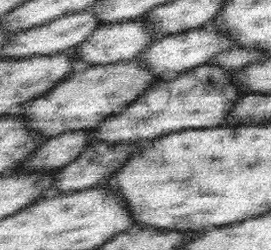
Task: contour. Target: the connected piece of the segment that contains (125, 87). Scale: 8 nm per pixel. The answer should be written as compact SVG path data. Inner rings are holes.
M128 60L123 62L116 62L106 65L95 65L85 68L83 71L78 71L73 74L69 74L65 80L61 80L56 88L53 88L48 94L38 97L31 103L23 104L25 110L20 116L23 119L27 119L27 125L33 133L37 135L43 135L43 137L51 138L65 133L68 131L84 131L87 129L93 129L95 126L99 126L105 118L113 116L121 110L125 110L129 104L138 100L141 96L145 95L155 83L159 80L163 80L165 76L155 75L151 69L147 69L145 65L141 65L139 61Z

